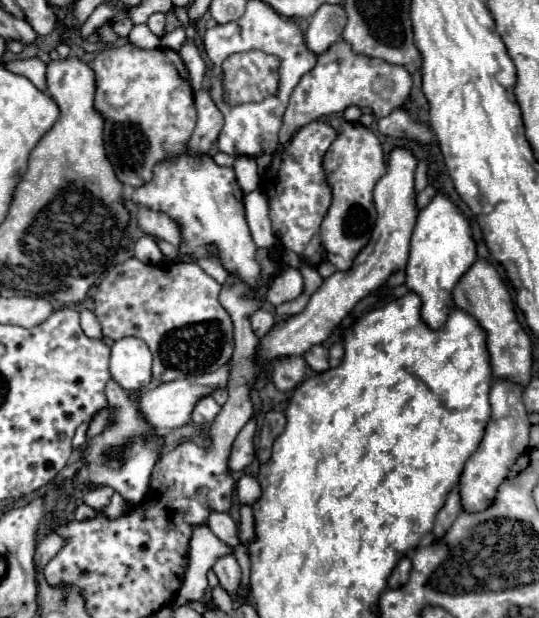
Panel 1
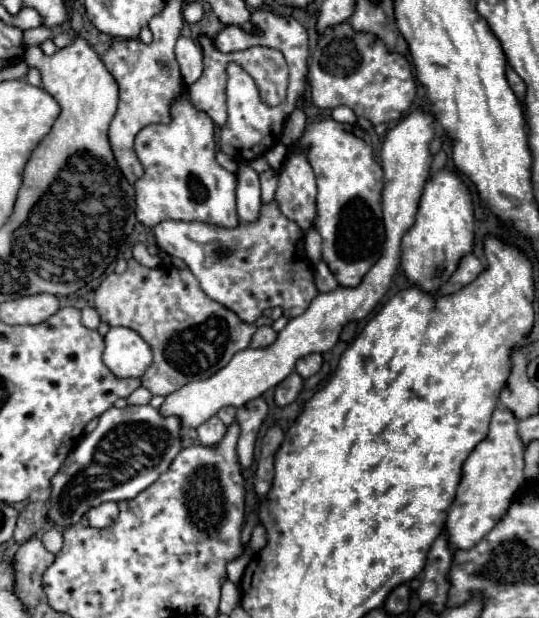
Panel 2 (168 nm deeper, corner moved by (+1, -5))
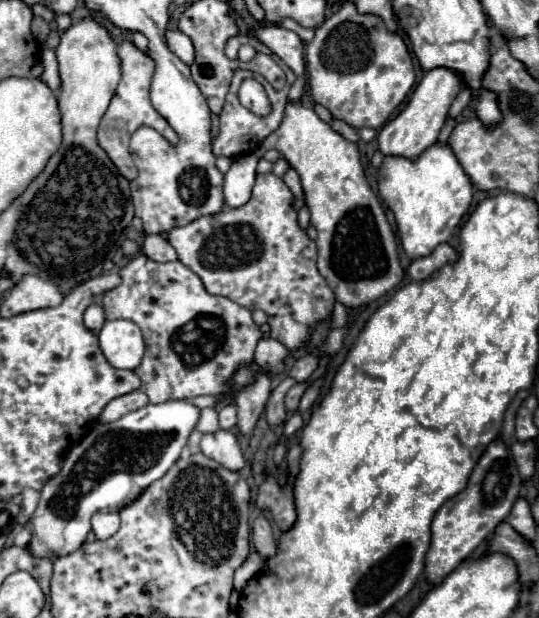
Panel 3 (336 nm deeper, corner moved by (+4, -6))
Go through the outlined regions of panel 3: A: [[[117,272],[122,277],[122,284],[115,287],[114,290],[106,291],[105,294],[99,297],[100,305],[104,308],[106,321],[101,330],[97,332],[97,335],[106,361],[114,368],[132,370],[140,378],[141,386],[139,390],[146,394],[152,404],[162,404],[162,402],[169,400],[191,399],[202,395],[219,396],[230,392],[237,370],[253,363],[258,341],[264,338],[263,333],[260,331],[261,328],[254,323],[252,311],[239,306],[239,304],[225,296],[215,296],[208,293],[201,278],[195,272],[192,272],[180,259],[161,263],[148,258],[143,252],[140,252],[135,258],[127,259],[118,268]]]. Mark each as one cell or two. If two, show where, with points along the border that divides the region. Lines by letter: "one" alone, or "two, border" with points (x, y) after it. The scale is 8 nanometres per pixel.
A: two, border (106, 319), (129, 319), (139, 327), (144, 342), (144, 353), (133, 371)

